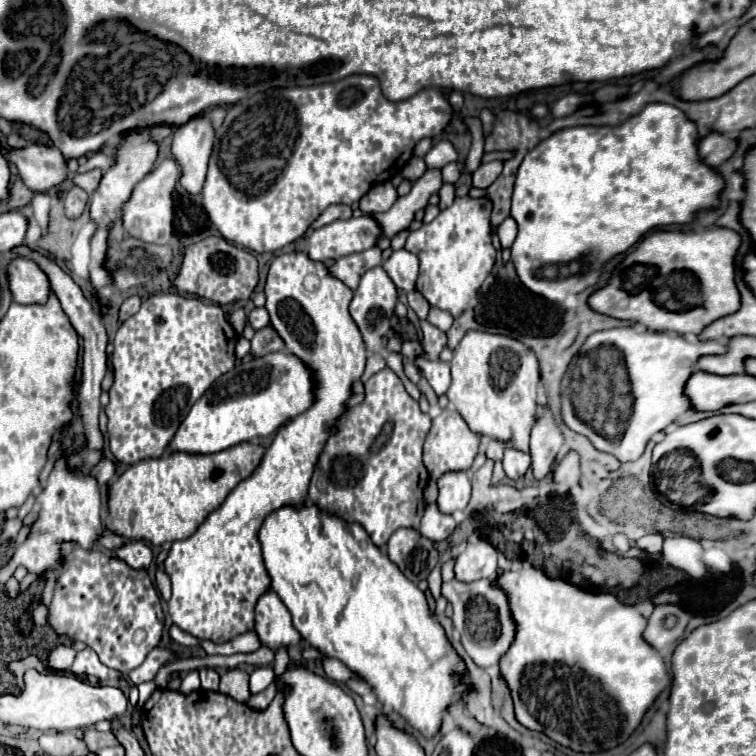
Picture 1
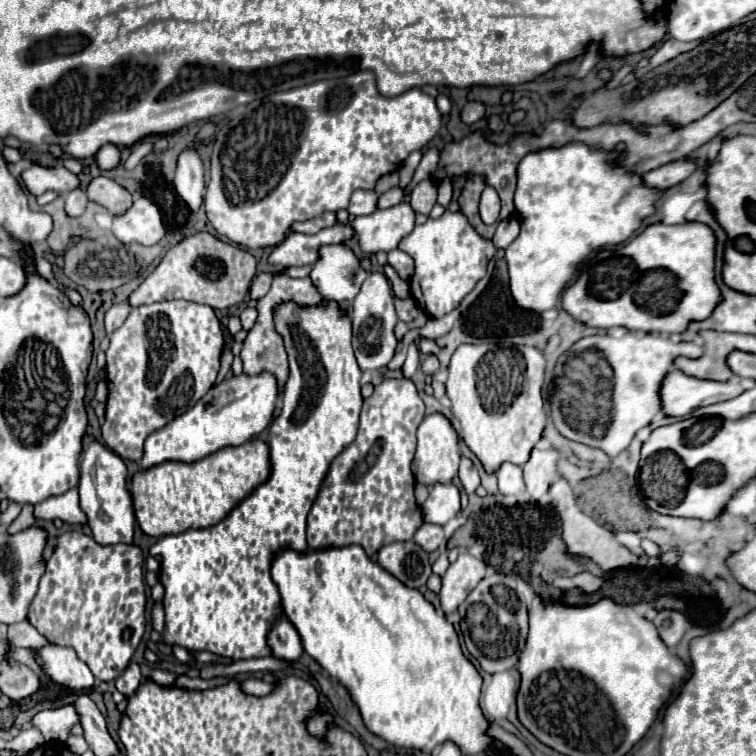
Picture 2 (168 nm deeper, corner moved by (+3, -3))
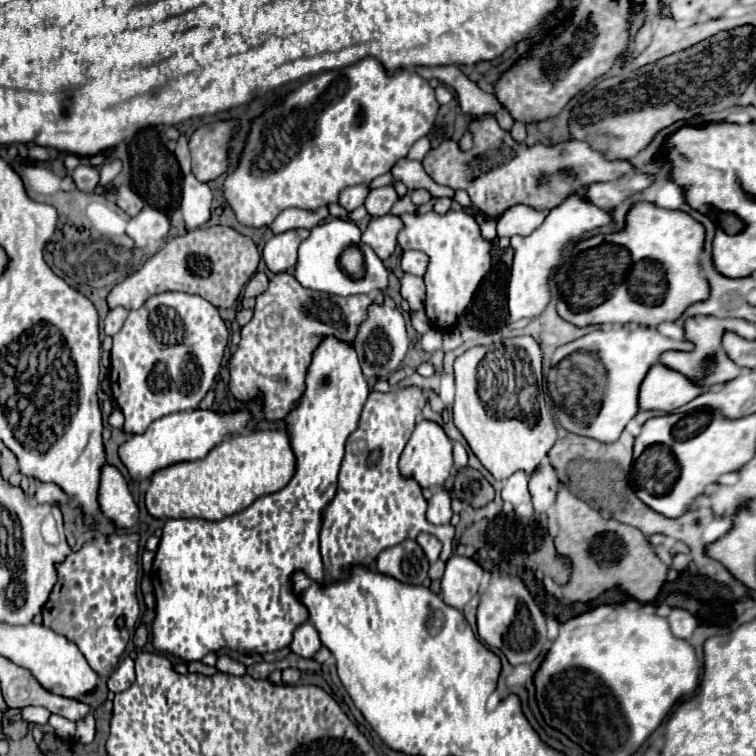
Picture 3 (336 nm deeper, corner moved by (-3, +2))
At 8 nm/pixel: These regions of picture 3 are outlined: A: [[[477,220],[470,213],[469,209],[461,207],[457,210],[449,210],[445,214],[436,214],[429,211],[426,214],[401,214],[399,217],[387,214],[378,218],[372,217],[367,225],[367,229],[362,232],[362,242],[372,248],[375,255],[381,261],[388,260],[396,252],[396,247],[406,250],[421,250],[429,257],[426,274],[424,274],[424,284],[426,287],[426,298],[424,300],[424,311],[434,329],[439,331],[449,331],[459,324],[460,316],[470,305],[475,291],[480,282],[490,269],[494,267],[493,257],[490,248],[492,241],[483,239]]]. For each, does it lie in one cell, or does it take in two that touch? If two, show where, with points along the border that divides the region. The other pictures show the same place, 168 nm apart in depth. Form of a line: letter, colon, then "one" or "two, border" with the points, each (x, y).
A: two, border (399, 217), (402, 226), (396, 236), (398, 246)

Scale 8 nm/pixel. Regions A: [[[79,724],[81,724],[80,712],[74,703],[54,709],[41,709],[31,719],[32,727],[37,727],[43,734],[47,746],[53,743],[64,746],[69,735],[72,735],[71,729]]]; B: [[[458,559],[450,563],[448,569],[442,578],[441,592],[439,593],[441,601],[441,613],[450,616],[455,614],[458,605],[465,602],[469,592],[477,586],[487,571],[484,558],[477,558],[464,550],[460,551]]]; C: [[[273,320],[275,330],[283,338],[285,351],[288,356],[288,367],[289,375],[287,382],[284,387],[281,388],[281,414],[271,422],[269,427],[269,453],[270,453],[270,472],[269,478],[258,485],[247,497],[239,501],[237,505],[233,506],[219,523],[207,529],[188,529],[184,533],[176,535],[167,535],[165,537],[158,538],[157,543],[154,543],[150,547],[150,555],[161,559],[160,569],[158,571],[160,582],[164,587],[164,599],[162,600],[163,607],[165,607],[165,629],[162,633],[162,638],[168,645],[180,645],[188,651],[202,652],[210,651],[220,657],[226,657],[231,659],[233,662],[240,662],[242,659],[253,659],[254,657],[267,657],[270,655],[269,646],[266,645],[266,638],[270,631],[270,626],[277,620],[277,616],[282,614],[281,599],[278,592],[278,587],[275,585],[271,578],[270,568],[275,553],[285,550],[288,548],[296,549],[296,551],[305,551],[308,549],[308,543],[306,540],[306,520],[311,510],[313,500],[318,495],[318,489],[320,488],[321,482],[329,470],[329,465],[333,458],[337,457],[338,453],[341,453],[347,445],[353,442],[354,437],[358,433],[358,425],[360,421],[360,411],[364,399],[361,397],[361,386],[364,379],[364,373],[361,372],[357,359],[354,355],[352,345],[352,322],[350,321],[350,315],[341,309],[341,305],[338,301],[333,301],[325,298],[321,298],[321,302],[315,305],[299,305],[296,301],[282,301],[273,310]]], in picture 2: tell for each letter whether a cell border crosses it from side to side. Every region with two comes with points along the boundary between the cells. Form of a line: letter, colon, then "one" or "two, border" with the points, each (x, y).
A: one
B: one
C: one

